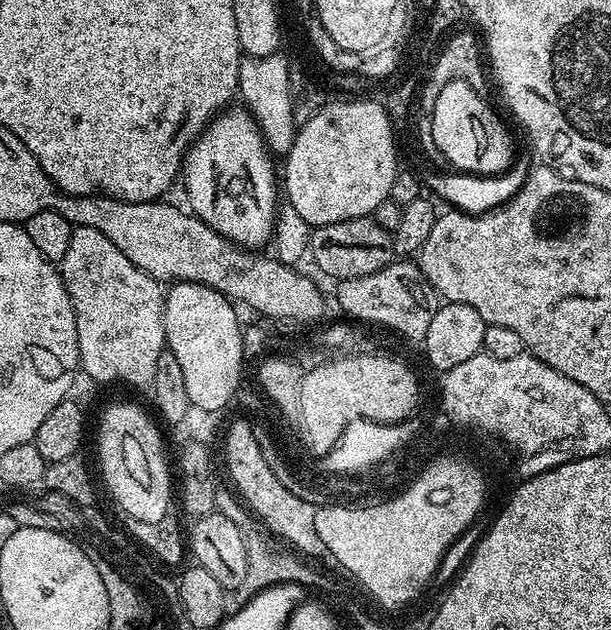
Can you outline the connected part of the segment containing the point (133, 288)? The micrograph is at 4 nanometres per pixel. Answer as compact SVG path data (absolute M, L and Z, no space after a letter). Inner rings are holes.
M76 226L72 229L70 246L59 261L58 271L64 278L64 285L72 299L78 330L80 366L83 375L92 380L121 380L124 384L147 385L153 378L158 356L166 348L164 338L164 298L161 281L147 276L141 268L134 266L106 234L97 228Z

